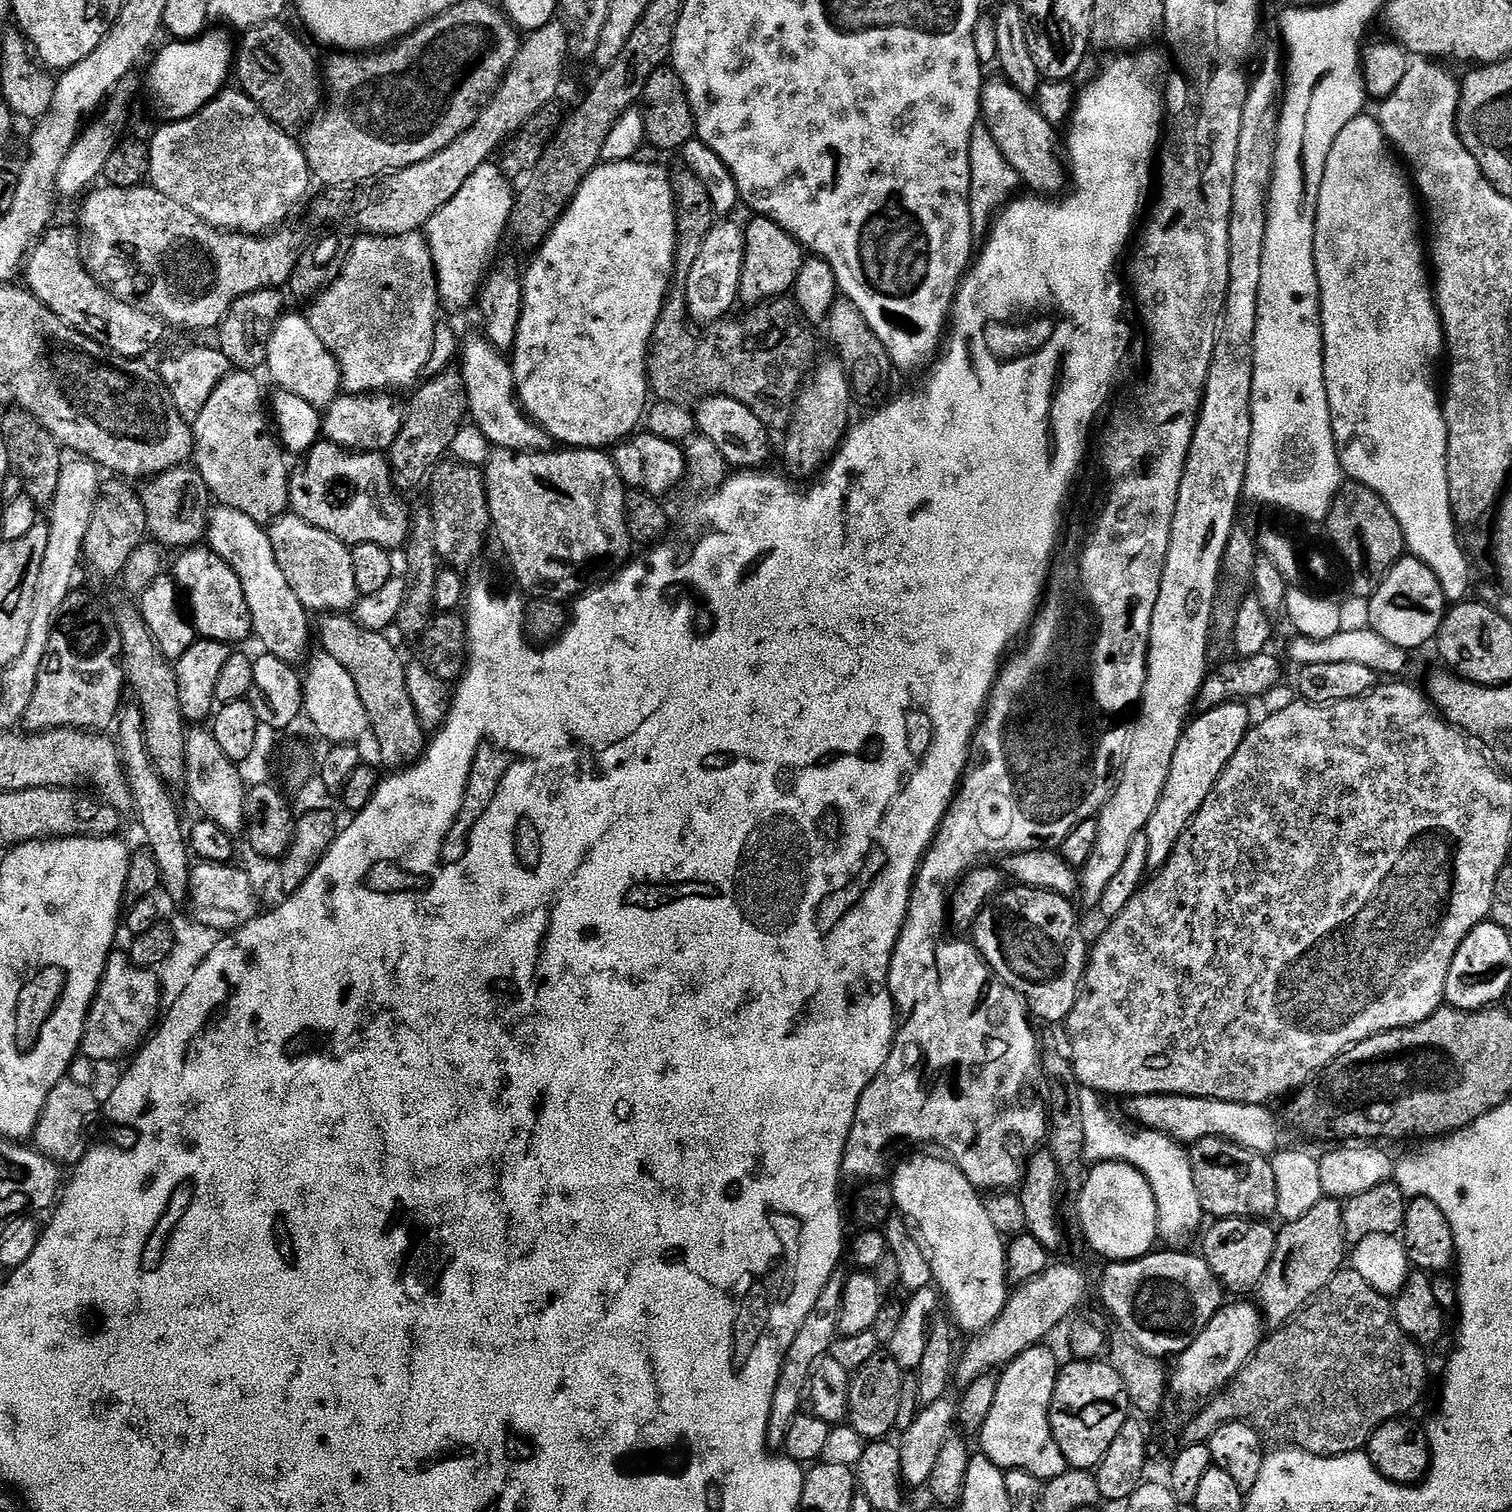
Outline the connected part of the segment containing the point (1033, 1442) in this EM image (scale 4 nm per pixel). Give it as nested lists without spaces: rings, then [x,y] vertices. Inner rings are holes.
[[[1037,1346],[1023,1352],[1018,1359],[1003,1369],[999,1377],[998,1394],[990,1406],[990,1418],[980,1428],[979,1451],[1005,1470],[1017,1468],[1028,1472],[1031,1479],[1045,1482],[1069,1471],[1068,1460],[1062,1454],[1050,1426],[1052,1395],[1056,1389],[1058,1363],[1048,1346]]]

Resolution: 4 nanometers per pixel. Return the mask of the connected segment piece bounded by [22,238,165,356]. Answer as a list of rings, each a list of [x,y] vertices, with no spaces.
[[[44,238],[32,249],[23,269],[23,279],[28,279],[26,283],[27,291],[31,292],[37,300],[43,302],[51,312],[62,322],[66,322],[73,332],[81,337],[89,336],[92,340],[97,340],[100,344],[108,344],[112,352],[117,352],[120,356],[144,356],[160,339],[163,338],[165,329],[160,328],[140,328],[140,312],[135,307],[135,303],[126,300],[110,298],[107,289],[100,287],[96,279],[88,273],[84,267],[84,261],[68,244],[63,244],[60,240],[48,240]]]

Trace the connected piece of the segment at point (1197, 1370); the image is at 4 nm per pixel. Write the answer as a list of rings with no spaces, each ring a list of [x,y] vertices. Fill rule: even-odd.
[[[1225,1303],[1208,1325],[1196,1335],[1193,1342],[1175,1361],[1176,1373],[1170,1376],[1170,1392],[1174,1397],[1196,1400],[1199,1396],[1211,1398],[1224,1391],[1237,1376],[1241,1368],[1256,1355],[1266,1339],[1266,1317],[1255,1303]]]

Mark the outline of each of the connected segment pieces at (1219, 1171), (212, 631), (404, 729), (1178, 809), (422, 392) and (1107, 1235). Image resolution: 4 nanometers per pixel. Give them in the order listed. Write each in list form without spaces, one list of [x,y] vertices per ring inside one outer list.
[[[1236,1150],[1223,1164],[1220,1160],[1197,1163],[1196,1189],[1200,1206],[1212,1218],[1268,1218],[1279,1206],[1274,1170],[1267,1155],[1247,1150]]]
[[[204,546],[181,551],[177,556],[180,557],[176,560],[174,579],[187,607],[188,604],[192,607],[190,620],[197,633],[203,639],[216,640],[219,644],[243,645],[240,643],[253,635],[252,615],[246,606],[246,594],[238,574],[234,574],[234,570],[221,556]]]
[[[330,614],[323,620],[326,621],[320,626],[321,644],[319,645],[323,651],[340,662],[348,674],[352,676],[355,688],[362,700],[363,708],[366,710],[369,731],[372,732],[380,745],[382,766],[385,769],[392,768],[388,770],[400,770],[414,764],[423,757],[426,750],[426,730],[421,726],[413,702],[410,701],[410,694],[405,682],[407,667],[405,661],[402,662],[395,649],[395,643],[383,633],[366,630],[360,624],[357,624],[353,617],[346,614]]]
[[[1229,702],[1220,705],[1219,708],[1209,708],[1200,714],[1202,716],[1198,720],[1193,719],[1185,727],[1178,750],[1174,754],[1170,778],[1146,829],[1149,838],[1149,869],[1163,868],[1178,838],[1209,803],[1214,786],[1224,773],[1224,767],[1230,762],[1230,758],[1236,753],[1249,731],[1248,712],[1244,708],[1247,707],[1240,702]]]
[[[459,371],[440,372],[429,384],[423,384],[415,389],[416,397],[403,413],[401,432],[390,449],[392,475],[396,488],[400,490],[416,488],[424,479],[429,479],[428,471],[453,451],[457,443],[455,440],[460,436],[460,427],[464,420],[466,424],[468,416],[468,395]]]
[[[1106,1160],[1096,1162],[1091,1165],[1090,1171],[1087,1173],[1084,1181],[1084,1189],[1078,1197],[1080,1203],[1080,1228],[1084,1231],[1084,1236],[1088,1239],[1088,1244],[1100,1256],[1105,1256],[1105,1261],[1108,1262],[1127,1262],[1129,1260],[1139,1260],[1142,1256],[1147,1256],[1149,1252],[1157,1247],[1158,1233],[1160,1231],[1160,1211],[1156,1205],[1156,1199],[1152,1193],[1150,1182],[1143,1174],[1141,1174],[1133,1164],[1126,1164],[1123,1160]]]

